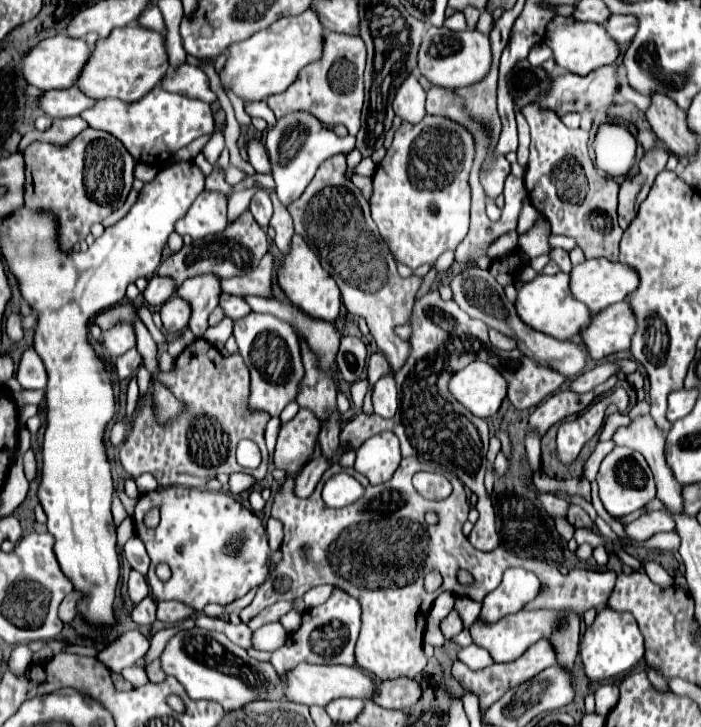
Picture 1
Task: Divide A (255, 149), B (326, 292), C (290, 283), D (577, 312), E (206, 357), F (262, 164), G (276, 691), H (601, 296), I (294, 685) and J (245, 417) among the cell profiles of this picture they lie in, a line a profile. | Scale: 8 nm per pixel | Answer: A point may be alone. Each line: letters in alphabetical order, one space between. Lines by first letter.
A F
B C
D
E J
G
H
I

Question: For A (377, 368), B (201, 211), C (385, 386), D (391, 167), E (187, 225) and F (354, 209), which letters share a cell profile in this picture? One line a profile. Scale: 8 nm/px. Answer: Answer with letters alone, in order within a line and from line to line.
A
B E
C
D
F

